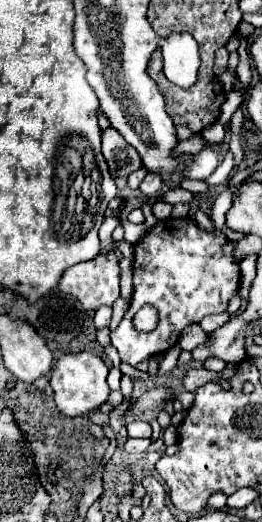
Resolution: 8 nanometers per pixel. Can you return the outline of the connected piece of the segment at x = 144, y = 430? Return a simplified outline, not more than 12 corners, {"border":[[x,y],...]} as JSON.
{"border":[[131,420],[127,432],[131,438],[149,438],[151,426],[143,420]]}

